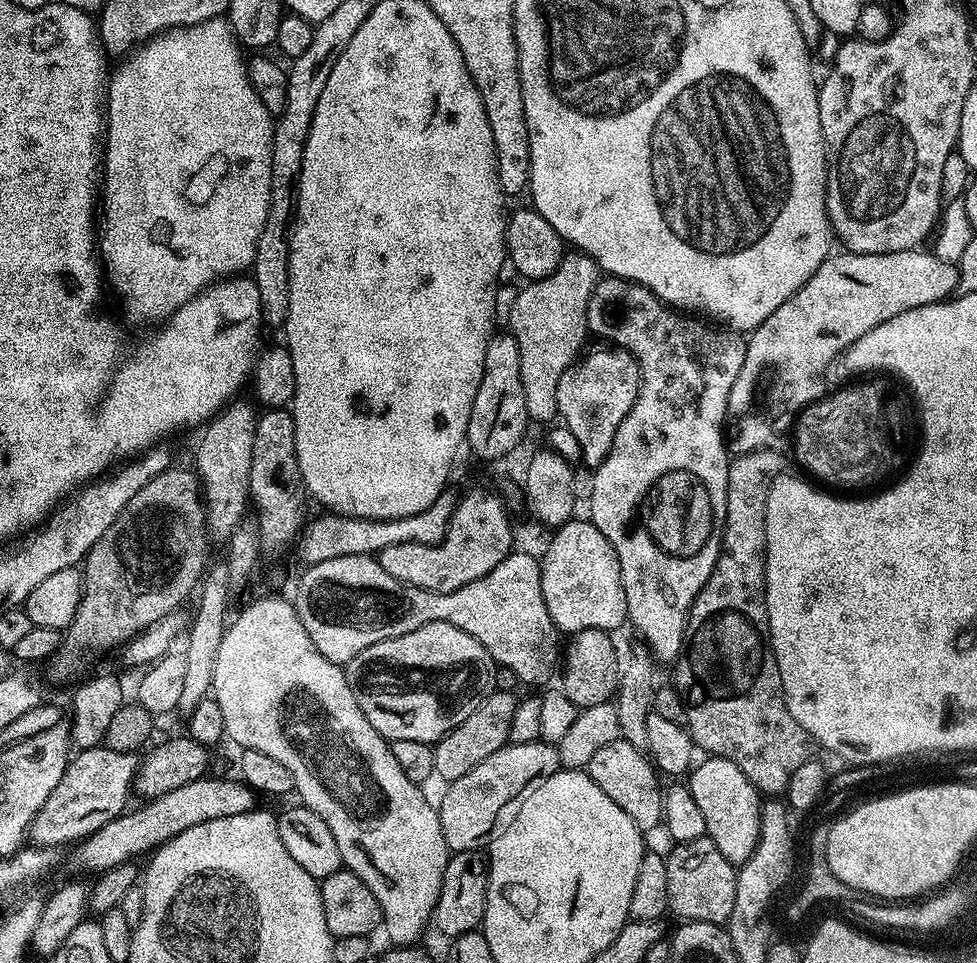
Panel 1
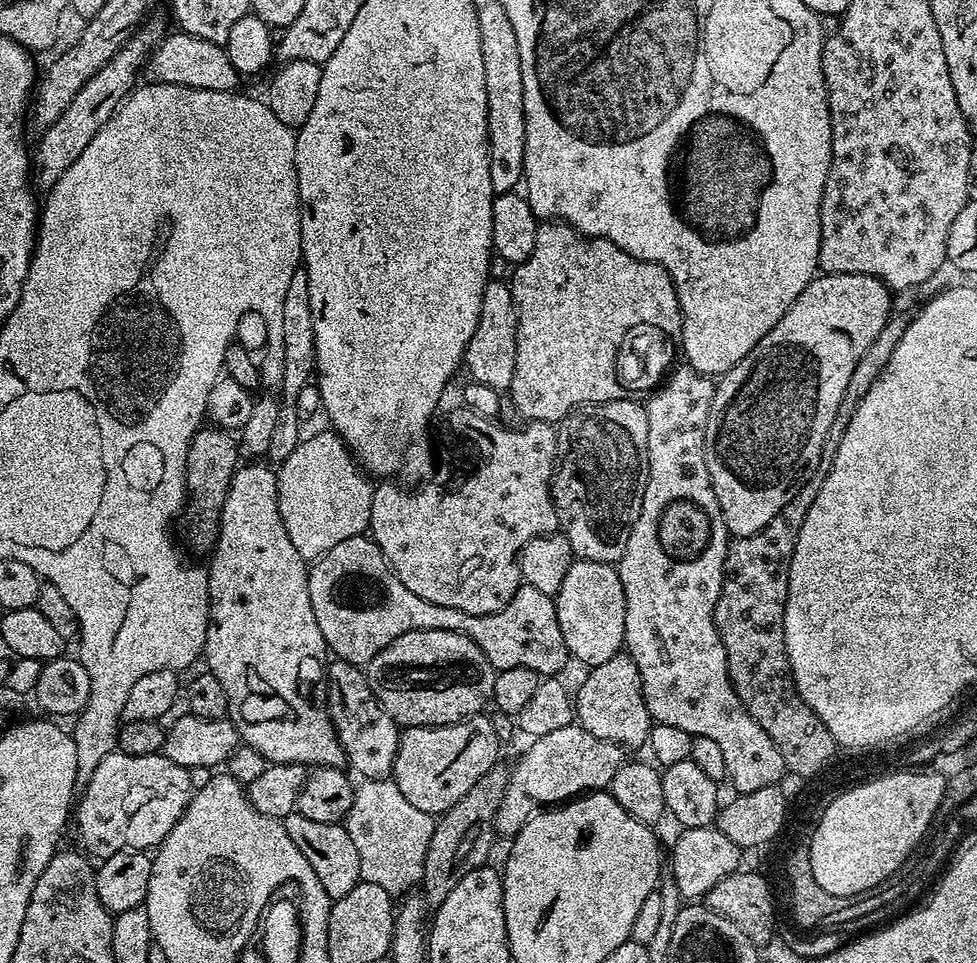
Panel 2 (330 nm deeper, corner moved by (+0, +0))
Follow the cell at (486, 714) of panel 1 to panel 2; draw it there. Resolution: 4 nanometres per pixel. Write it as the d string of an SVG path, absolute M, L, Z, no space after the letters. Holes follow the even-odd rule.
M477 714L468 716L465 720L459 720L453 724L443 724L442 726L422 726L421 728L404 728L400 733L400 745L398 754L394 758L391 779L394 780L402 795L416 806L419 810L426 811L432 817L439 817L441 814L449 812L455 804L501 759L500 748L502 741L498 734L494 734L494 726L487 715Z

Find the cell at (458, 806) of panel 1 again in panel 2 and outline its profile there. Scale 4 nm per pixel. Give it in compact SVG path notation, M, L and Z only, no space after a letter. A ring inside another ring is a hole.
M576 722L566 725L562 730L535 737L529 744L532 745L521 754L520 761L516 768L514 764L508 777L508 789L494 825L497 833L519 832L526 819L524 807L531 800L537 800L540 806L556 806L581 794L607 789L614 774L618 774L618 766L622 766L626 759L625 749L620 745L594 738L594 734Z

